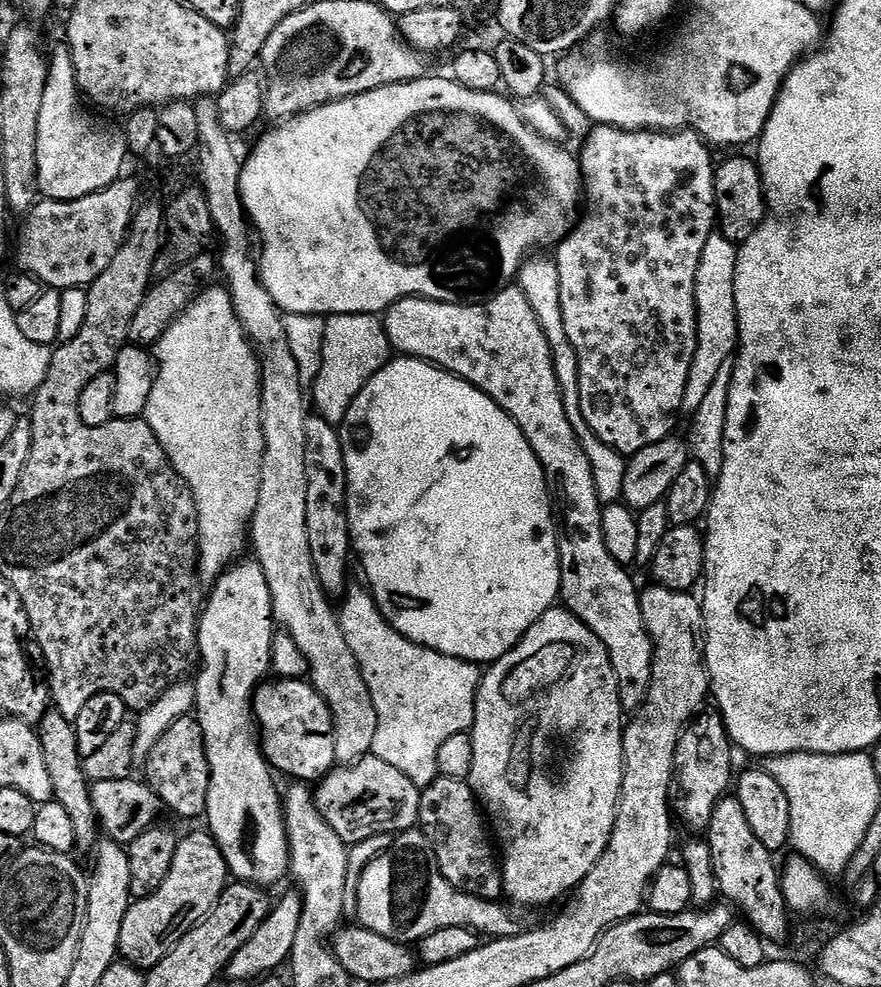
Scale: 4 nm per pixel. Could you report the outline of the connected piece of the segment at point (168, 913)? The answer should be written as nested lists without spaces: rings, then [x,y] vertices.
[[[207,831],[192,832],[189,836],[181,835],[176,845],[174,862],[166,882],[141,900],[133,899],[122,921],[120,938],[121,961],[130,963],[141,970],[158,966],[170,950],[191,930],[218,902],[218,898],[230,883],[228,863],[217,846],[215,838]]]

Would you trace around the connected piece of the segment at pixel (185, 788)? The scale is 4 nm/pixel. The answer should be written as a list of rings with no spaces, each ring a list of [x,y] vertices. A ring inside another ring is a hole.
[[[191,715],[180,716],[150,750],[142,768],[146,775],[148,787],[156,791],[161,805],[184,820],[196,820],[208,810],[210,794],[210,766],[206,758],[206,746],[202,738],[202,726]]]

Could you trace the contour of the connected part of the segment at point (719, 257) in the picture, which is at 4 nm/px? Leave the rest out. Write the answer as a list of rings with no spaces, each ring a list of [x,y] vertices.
[[[719,230],[713,231],[710,238],[706,238],[706,246],[702,250],[702,262],[698,262],[698,278],[696,279],[696,349],[694,362],[690,366],[690,374],[686,378],[686,390],[682,394],[680,412],[690,418],[702,406],[707,391],[710,390],[719,368],[735,357],[740,342],[738,330],[738,306],[734,302],[734,274],[738,266],[738,246],[730,242]]]

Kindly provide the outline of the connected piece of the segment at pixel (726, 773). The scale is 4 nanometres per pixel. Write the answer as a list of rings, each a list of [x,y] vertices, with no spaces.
[[[701,710],[692,717],[676,747],[676,770],[670,793],[670,807],[675,819],[679,823],[681,820],[692,834],[700,834],[707,829],[710,818],[714,818],[714,806],[718,806],[734,780],[734,745],[728,738],[728,731],[724,729],[724,720],[719,711],[711,711]]]

